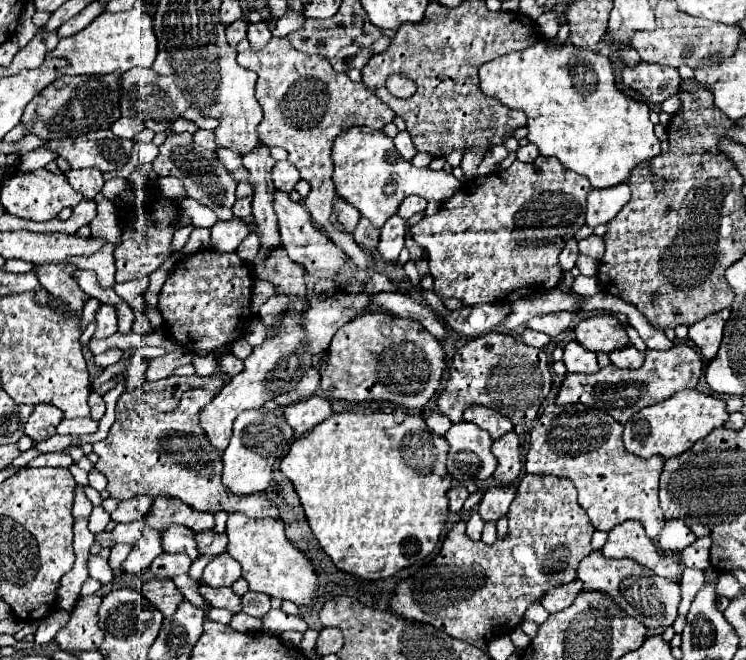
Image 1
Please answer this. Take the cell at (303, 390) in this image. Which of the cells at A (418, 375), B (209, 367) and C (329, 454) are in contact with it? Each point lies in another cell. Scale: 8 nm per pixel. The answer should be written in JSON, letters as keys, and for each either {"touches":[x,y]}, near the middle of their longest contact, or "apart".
{"A":{"touches":[319,382]},"B":"apart","C":"apart"}

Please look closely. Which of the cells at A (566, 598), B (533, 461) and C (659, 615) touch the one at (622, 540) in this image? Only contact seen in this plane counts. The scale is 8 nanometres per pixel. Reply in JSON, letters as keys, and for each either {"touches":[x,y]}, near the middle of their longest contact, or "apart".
{"A":"apart","B":{"touches":[640,523]},"C":{"touches":[641,564]}}

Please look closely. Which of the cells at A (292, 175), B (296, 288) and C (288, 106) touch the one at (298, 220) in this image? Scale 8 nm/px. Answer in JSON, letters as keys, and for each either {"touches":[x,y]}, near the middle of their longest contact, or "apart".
{"A":{"touches":[282,190]},"B":{"touches":[293,259]},"C":{"touches":[308,212]}}

